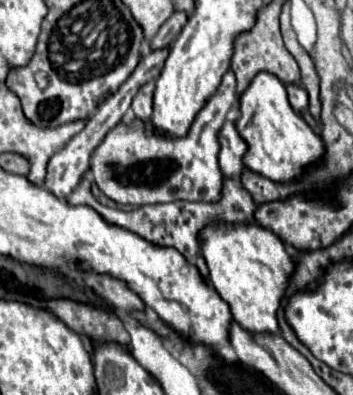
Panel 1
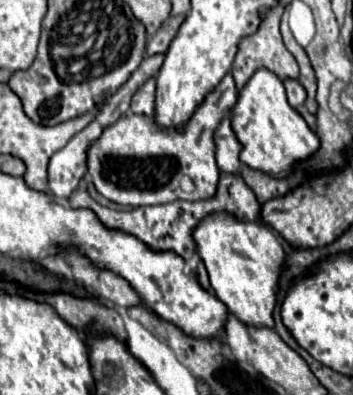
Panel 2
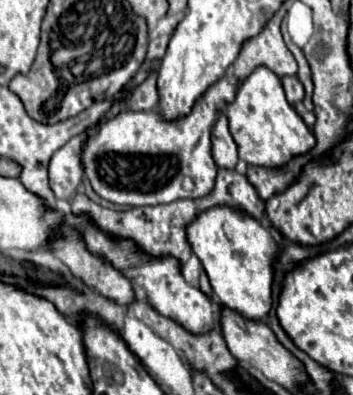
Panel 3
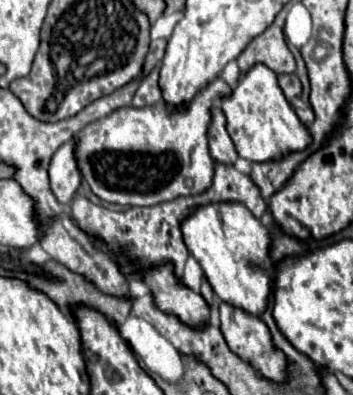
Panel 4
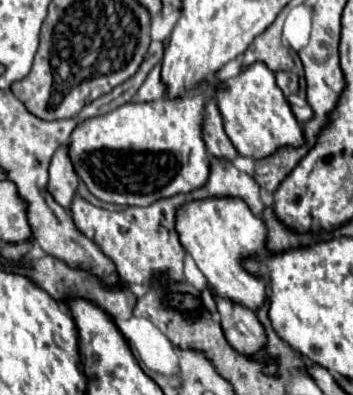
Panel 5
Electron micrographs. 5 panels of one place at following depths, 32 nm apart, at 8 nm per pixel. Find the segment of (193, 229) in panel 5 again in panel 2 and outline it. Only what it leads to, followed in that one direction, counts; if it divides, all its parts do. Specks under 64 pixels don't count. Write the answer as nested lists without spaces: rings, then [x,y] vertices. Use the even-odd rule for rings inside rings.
[[[226,212],[204,218],[194,228],[194,242],[204,260],[216,296],[246,326],[274,328],[274,308],[286,252],[278,236],[260,222],[242,222]]]

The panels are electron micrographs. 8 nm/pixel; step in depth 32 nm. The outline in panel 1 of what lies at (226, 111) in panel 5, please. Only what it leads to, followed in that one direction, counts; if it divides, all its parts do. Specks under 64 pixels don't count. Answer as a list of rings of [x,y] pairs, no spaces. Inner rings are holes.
[[[260,72],[240,98],[240,120],[236,128],[240,136],[248,142],[248,152],[244,164],[278,184],[288,184],[304,174],[306,168],[324,160],[324,142],[314,130],[304,122],[304,118],[292,110],[284,84],[268,72]]]

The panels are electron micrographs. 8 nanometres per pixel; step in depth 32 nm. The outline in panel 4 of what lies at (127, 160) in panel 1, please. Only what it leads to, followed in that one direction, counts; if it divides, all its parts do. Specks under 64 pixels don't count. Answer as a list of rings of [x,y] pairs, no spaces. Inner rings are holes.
[[[218,78],[208,84],[188,104],[186,110],[170,110],[164,102],[148,108],[124,106],[116,112],[110,112],[106,118],[88,124],[82,132],[76,134],[76,160],[82,178],[90,184],[98,198],[120,206],[152,206],[174,200],[178,196],[194,196],[206,192],[214,178],[214,160],[208,152],[208,120],[212,120],[212,104],[218,104],[224,96],[232,96],[232,88],[222,78]],[[186,180],[192,180],[192,188],[186,188]]]

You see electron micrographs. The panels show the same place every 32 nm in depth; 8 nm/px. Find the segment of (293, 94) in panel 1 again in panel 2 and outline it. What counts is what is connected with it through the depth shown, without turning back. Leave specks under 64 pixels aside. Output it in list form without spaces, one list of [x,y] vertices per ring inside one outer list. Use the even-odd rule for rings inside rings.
[[[284,80],[284,86],[286,86],[286,92],[288,92],[288,102],[292,108],[298,108],[298,106],[304,106],[306,102],[306,92],[302,88],[302,84],[298,80]]]

